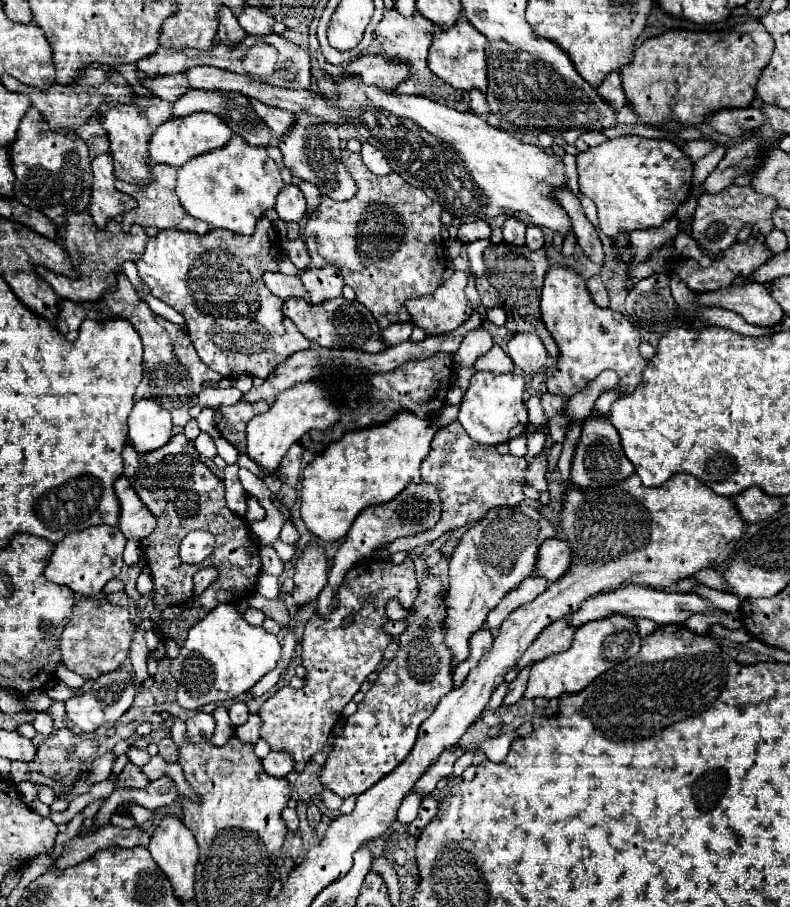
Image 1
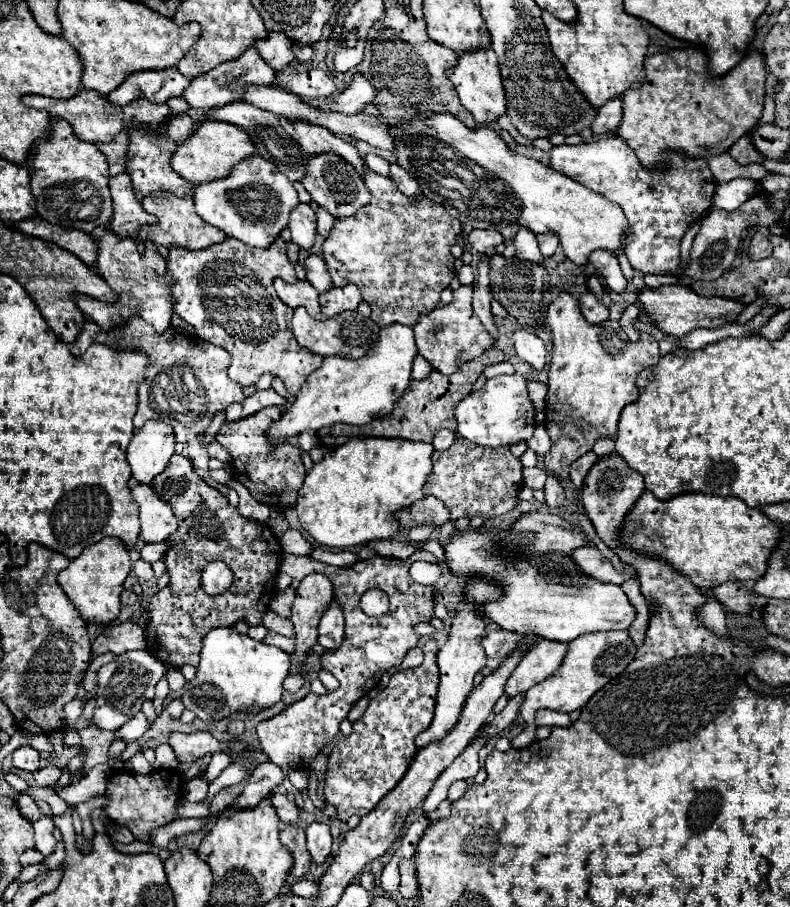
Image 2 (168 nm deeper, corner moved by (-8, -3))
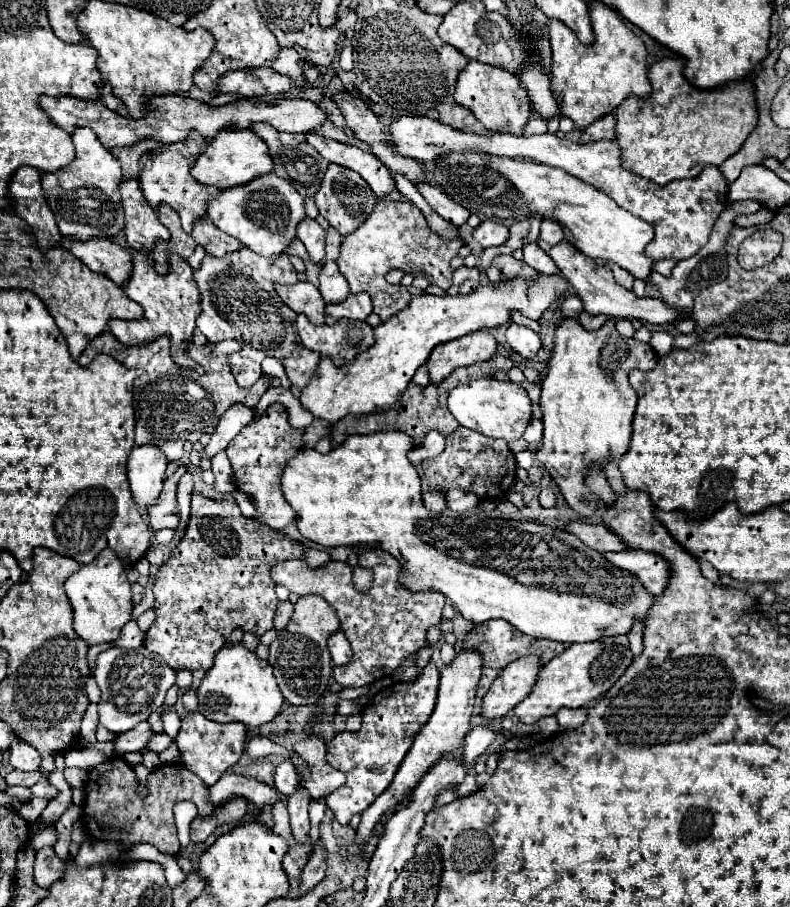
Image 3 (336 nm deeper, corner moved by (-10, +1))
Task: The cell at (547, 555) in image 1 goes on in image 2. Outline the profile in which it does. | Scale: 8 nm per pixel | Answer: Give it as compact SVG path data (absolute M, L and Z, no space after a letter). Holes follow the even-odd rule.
M594 545L572 551L572 559L580 565L580 569L584 569L584 573L588 573L590 577L596 577L598 581L622 585L628 579L638 579L636 571L630 565L624 565L624 571L614 569L614 565Z

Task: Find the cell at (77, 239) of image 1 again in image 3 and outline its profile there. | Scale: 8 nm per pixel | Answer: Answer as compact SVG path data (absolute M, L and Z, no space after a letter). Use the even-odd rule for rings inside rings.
M130 249L130 255L134 257L134 269L128 277L128 281L122 285L124 293L142 305L144 309L144 317L142 319L134 319L134 321L122 321L122 319L110 319L108 327L110 333L124 343L124 339L132 345L142 345L142 343L150 343L154 341L154 337L158 335L170 335L171 339L171 354L173 361L180 367L194 367L196 371L202 371L202 367L194 361L190 361L184 353L184 341L192 339L194 333L194 321L200 313L200 293L198 287L194 283L192 277L192 267L188 265L188 261L180 255L168 255L168 265L170 271L168 275L160 275L154 271L154 263L148 251L136 251ZM152 337L152 339L150 339Z

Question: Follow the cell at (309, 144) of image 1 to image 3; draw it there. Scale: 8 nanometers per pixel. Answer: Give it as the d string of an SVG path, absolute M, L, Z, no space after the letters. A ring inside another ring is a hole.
M330 163L322 177L320 189L314 195L314 201L320 209L320 215L324 215L332 227L336 227L342 235L346 235L346 233L354 231L372 213L376 195L370 193L370 187L366 185L366 181L362 181L362 177L358 173L354 173L342 165Z

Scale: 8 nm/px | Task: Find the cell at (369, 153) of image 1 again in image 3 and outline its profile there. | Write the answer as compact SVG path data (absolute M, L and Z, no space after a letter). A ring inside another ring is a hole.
M428 183L416 185L416 189L422 193L422 197L426 199L426 203L428 203L440 217L444 217L448 223L460 227L460 225L464 225L466 219L470 217L470 213L468 213L462 205L454 203L452 199L448 199L440 189L436 189L436 187L428 185Z

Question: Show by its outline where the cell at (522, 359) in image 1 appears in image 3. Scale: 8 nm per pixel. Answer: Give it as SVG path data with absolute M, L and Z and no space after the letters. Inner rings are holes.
M516 323L508 325L506 339L508 339L508 345L516 353L520 353L524 359L534 359L536 353L540 351L540 347L542 347L536 331L532 331L528 327L522 327L522 325L516 325Z

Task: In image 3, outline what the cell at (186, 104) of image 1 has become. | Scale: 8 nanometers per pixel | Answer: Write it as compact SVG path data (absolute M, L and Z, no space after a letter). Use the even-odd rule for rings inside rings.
M254 123L250 127L270 149L270 155L272 155L272 161L274 161L274 173L288 179L296 191L302 195L302 197L312 197L316 191L318 191L318 185L324 177L324 171L328 167L328 161L322 159L318 155L318 151L314 151L310 147L310 143L304 139L304 135L296 135L296 133L282 133L278 129L274 129L272 125L266 125L266 123Z

